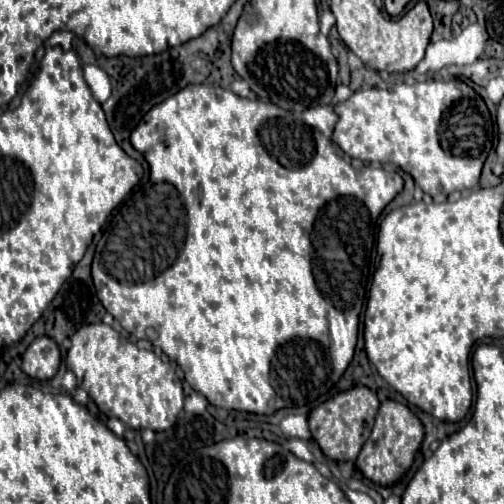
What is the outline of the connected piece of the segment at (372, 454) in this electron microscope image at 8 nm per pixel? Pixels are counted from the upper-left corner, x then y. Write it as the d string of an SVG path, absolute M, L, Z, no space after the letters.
M386 400L376 416L376 424L374 430L370 434L370 438L366 440L366 444L362 446L362 452L356 460L356 466L362 470L362 474L366 478L370 478L374 484L380 486L392 486L394 482L398 482L406 470L412 466L414 456L422 444L424 438L424 426L422 422L408 410L408 406L394 402L394 400Z

